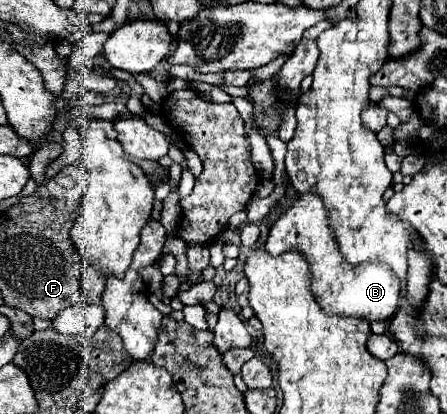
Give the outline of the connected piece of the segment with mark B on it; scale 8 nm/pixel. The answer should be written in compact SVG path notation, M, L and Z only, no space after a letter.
M315 193L299 195L297 201L291 203L289 209L273 221L265 247L267 247L267 253L273 257L283 255L285 251L299 251L307 259L309 273L311 273L311 293L313 293L315 301L331 315L347 315L347 317L357 317L357 319L367 319L367 321L389 321L395 315L395 311L399 309L401 281L397 279L397 275L383 261L361 263L361 265L347 263L339 251L339 245L335 241L335 233L329 227L329 213L323 207L323 199Z

